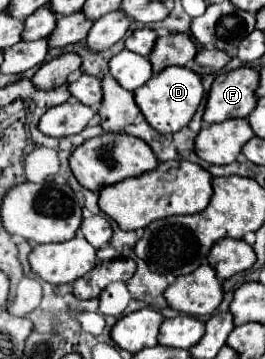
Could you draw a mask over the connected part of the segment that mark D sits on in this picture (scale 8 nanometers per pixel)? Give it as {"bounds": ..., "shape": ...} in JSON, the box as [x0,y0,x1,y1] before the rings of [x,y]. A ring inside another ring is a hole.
{"bounds":[134,67,204,135],"shape":[[[166,67],[164,71],[154,75],[146,85],[136,89],[134,97],[136,97],[136,105],[140,107],[146,121],[158,133],[168,135],[168,133],[180,131],[182,127],[186,127],[190,123],[198,105],[204,99],[204,87],[202,87],[202,81],[200,81],[198,73],[194,73],[186,67]]]}

